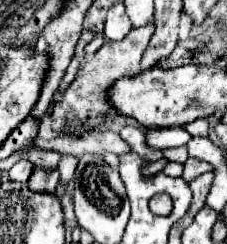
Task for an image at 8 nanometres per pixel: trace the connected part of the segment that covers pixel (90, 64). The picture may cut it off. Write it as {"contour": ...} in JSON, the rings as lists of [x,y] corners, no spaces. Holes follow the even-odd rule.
{"contour":[[[151,20],[149,24],[141,26],[141,28],[133,28],[123,40],[119,42],[105,42],[91,60],[85,62],[85,66],[79,70],[77,78],[71,82],[71,86],[65,90],[63,100],[59,104],[55,104],[51,120],[53,120],[53,130],[57,134],[83,134],[89,132],[93,126],[103,122],[103,114],[109,112],[109,102],[105,98],[107,88],[111,86],[113,80],[121,78],[121,76],[133,76],[139,70],[139,62],[141,56],[151,40],[155,32],[155,20]],[[85,126],[85,130],[81,128]]]}

